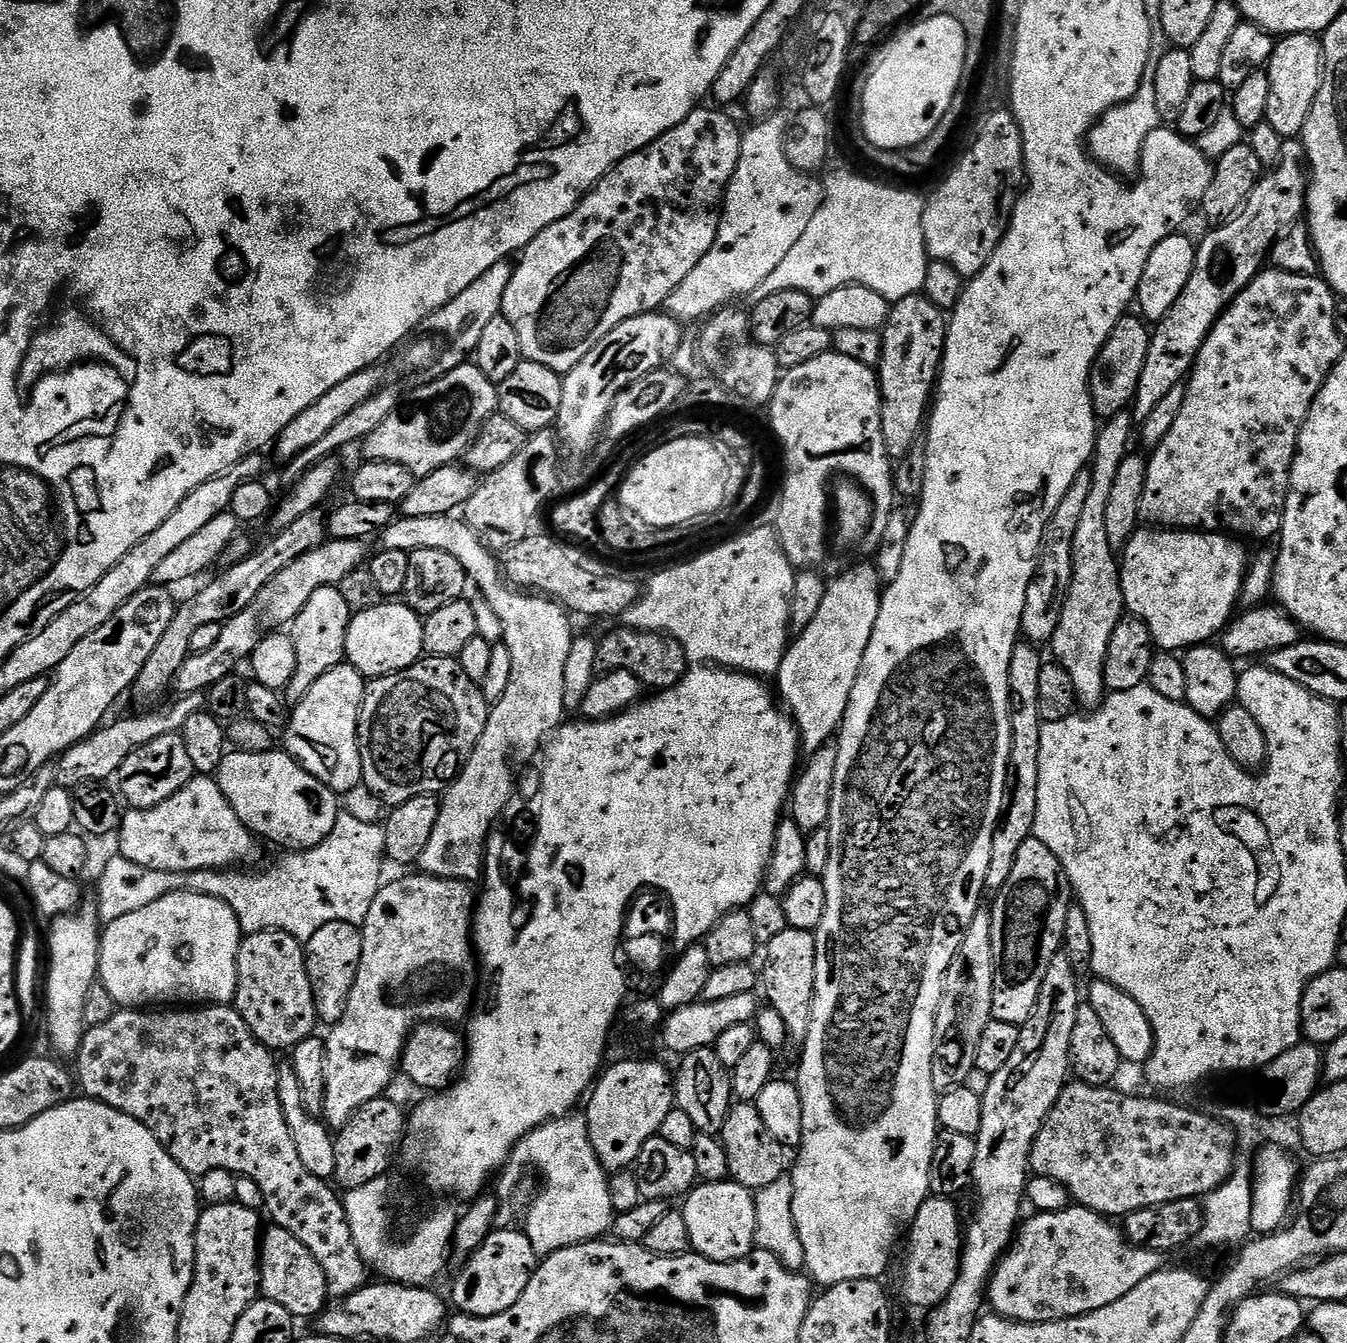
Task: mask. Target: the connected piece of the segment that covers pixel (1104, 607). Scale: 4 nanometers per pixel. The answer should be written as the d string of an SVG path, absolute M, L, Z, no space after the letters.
M1131 411L1107 417L1099 425L1090 461L1090 494L1086 498L1086 507L1082 509L1078 530L1074 533L1074 576L1066 594L1066 606L1062 606L1058 630L1054 630L1050 641L1050 649L1056 655L1053 656L1055 663L1062 665L1066 674L1070 674L1077 705L1084 710L1095 710L1104 702L1106 650L1110 646L1110 634L1114 634L1114 626L1118 626L1126 612L1118 556L1106 538L1106 502L1110 498L1116 471L1122 466L1122 458L1130 455L1128 443L1131 440L1134 440Z

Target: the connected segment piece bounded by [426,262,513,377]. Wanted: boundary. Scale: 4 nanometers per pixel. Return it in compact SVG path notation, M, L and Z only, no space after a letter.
M508 262L490 266L490 270L486 270L486 274L482 274L482 278L478 278L478 282L466 286L466 290L462 290L462 294L458 294L458 298L446 302L446 306L442 306L432 316L428 317L426 328L432 332L437 332L437 334L432 333L437 337L445 336L449 346L456 351L446 353L443 351L439 355L436 363L430 369L433 377L442 376L445 372L454 370L459 364L465 363L466 356L460 352L475 353L478 338L482 335L484 327L496 316L501 315L502 298L506 294L506 286L510 286L512 270L513 265Z

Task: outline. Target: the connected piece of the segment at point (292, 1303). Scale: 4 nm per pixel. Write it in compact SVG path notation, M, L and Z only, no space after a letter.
M275 1226L265 1227L260 1237L260 1291L263 1299L286 1306L293 1318L301 1321L311 1321L330 1303L326 1274L322 1274L322 1266L318 1266L314 1254L310 1254L290 1230Z

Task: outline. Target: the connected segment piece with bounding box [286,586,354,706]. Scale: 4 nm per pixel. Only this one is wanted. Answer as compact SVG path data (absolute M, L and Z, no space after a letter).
M339 587L319 588L314 590L310 602L302 606L290 625L290 635L294 642L294 654L298 654L298 666L294 666L294 678L290 678L286 689L286 700L289 705L299 704L300 699L334 666L345 663L346 634L353 618L350 606L346 606Z

